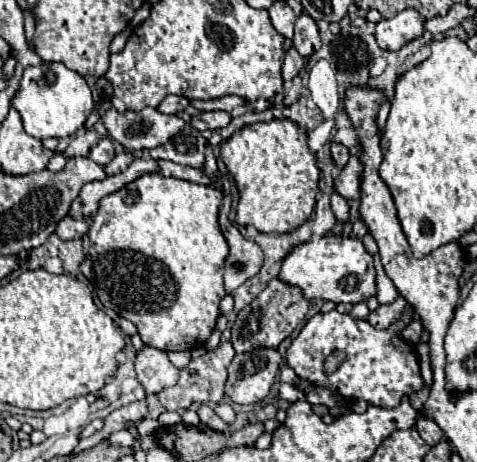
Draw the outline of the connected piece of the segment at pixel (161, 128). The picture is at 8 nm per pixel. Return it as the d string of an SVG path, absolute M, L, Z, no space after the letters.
M109 108L103 116L103 124L113 140L125 150L151 150L165 144L183 128L183 120L177 116L159 114L155 108L143 108L139 112Z

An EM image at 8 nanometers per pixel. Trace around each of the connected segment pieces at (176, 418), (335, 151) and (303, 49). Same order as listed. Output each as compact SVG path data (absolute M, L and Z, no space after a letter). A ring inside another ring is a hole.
M163 412L159 416L159 424L163 428L173 428L177 424L183 424L183 418L181 418L181 412Z
M331 142L331 156L333 156L333 162L337 168L343 168L349 160L349 148L339 144L339 142Z
M301 14L295 22L295 36L293 36L293 46L301 56L311 56L321 48L321 36L317 30L315 20L309 14Z

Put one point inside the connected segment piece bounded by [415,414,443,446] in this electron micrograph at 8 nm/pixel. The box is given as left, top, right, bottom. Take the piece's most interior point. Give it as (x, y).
(429, 432)

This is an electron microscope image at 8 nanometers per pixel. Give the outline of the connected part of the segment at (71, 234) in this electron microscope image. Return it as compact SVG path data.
M65 216L59 224L57 224L57 230L55 234L61 238L61 240L73 240L73 238L81 238L83 234L87 234L89 230L89 218L71 218L71 216Z

